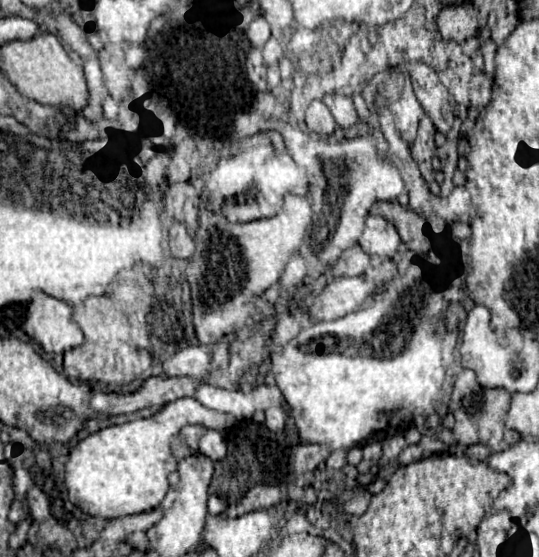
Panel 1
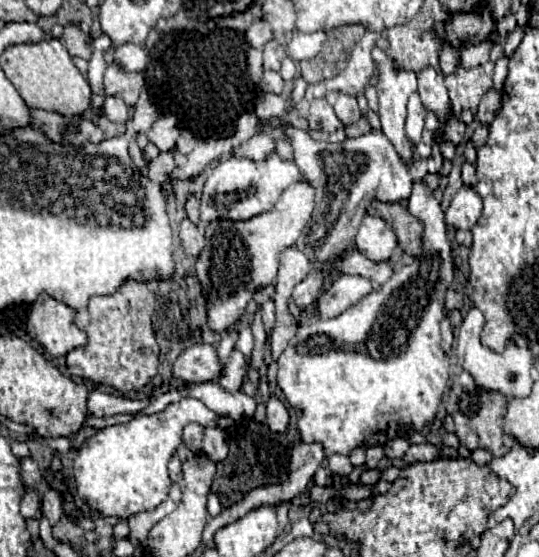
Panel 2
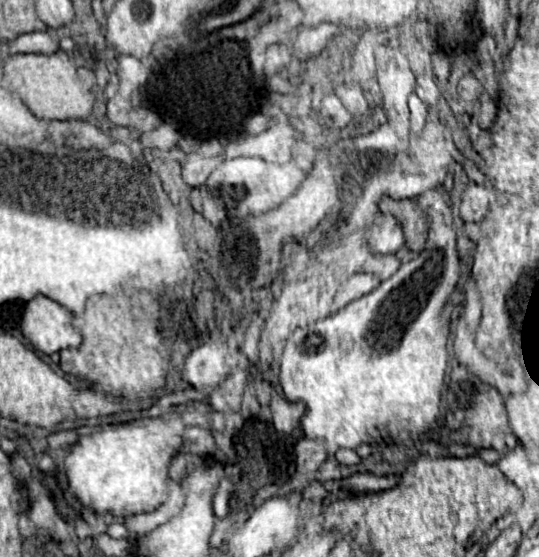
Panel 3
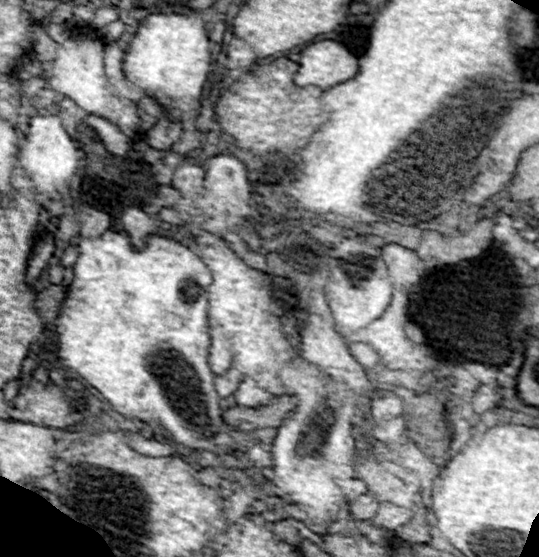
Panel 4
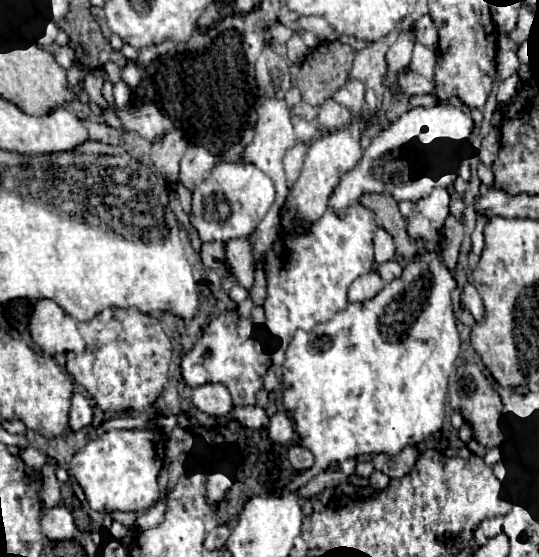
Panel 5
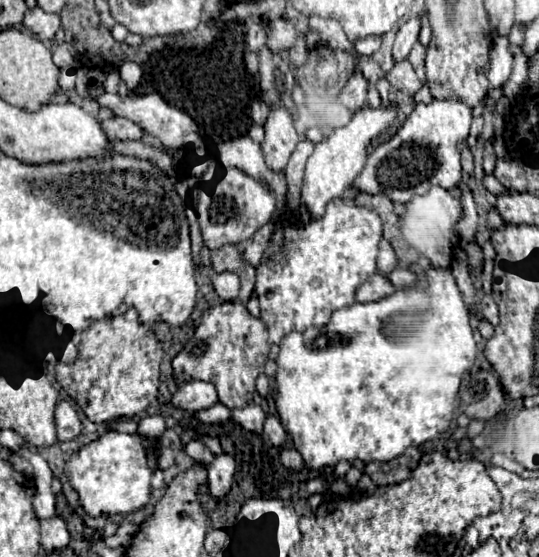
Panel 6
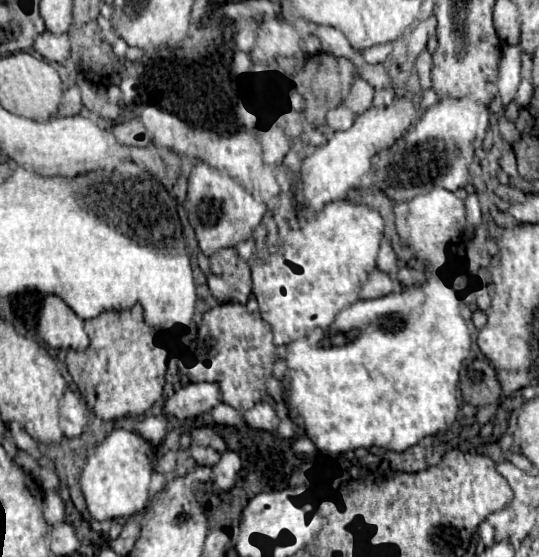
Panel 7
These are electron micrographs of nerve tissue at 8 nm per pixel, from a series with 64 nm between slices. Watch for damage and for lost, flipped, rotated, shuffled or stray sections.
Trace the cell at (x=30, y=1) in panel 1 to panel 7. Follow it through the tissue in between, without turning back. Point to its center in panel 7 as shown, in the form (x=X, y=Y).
(x=56, y=4)

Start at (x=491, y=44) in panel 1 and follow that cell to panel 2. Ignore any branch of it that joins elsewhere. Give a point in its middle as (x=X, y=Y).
(x=501, y=66)

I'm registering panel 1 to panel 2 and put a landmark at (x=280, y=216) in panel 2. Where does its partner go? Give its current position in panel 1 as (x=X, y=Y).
(x=280, y=221)

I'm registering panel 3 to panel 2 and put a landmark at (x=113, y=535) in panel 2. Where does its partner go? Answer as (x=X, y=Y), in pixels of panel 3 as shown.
(x=107, y=534)

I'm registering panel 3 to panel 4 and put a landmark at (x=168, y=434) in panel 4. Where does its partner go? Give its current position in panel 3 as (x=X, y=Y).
(x=454, y=291)

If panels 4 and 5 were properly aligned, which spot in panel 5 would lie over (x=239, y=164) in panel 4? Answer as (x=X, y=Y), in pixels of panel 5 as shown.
(x=182, y=359)

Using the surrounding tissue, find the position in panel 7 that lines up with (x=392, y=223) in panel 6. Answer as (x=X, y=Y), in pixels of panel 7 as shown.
(x=393, y=221)

